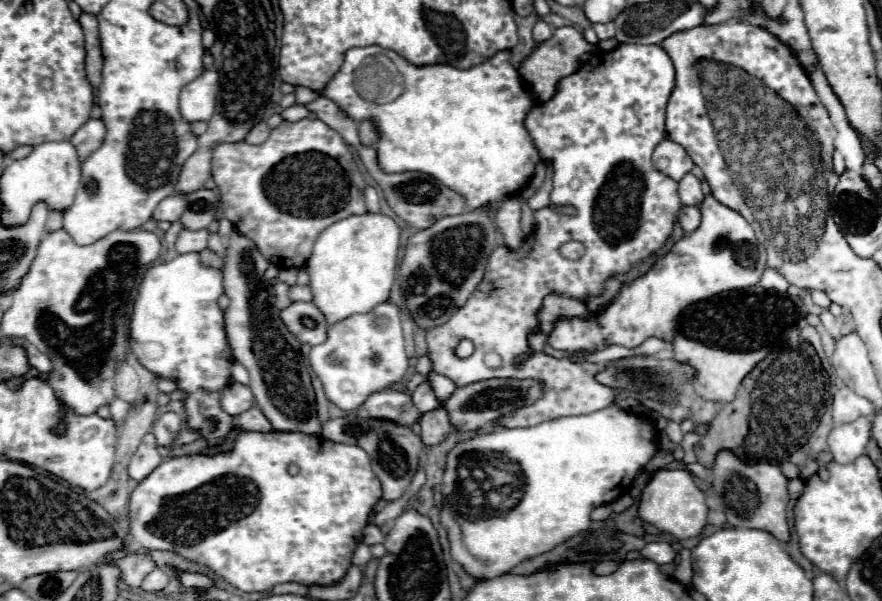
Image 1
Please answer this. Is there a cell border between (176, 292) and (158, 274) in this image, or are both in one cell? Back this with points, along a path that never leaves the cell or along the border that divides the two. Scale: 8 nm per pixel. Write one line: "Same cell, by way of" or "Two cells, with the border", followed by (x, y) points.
Same cell, by way of (171, 279)

